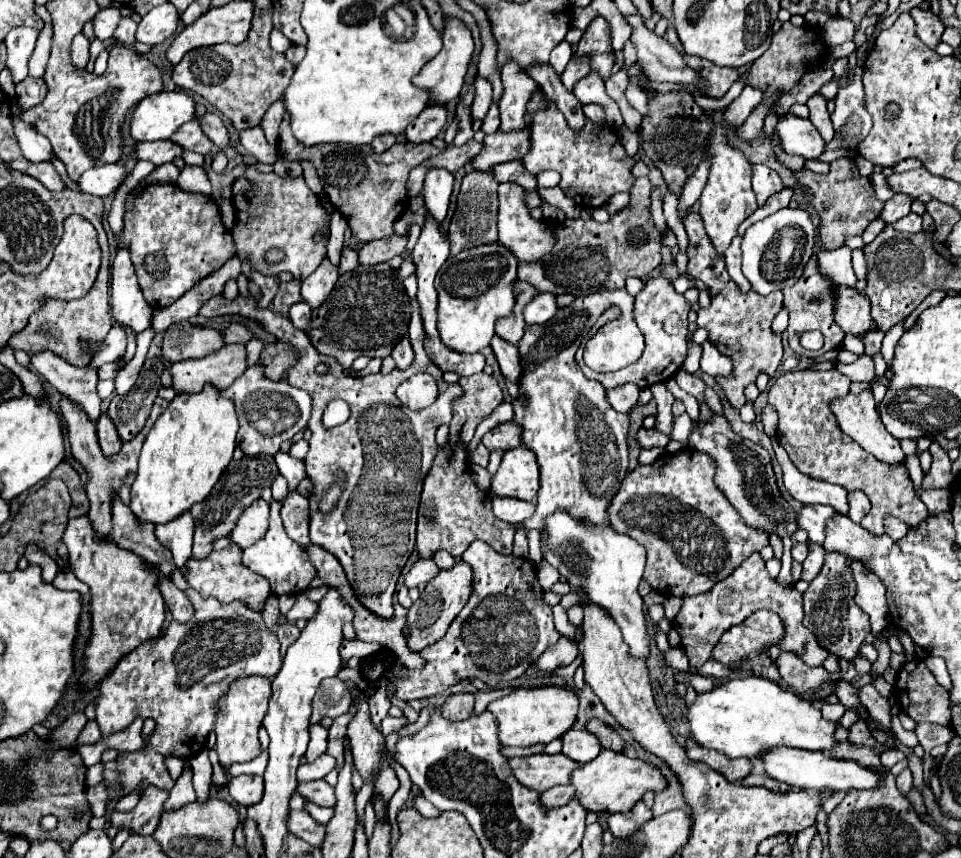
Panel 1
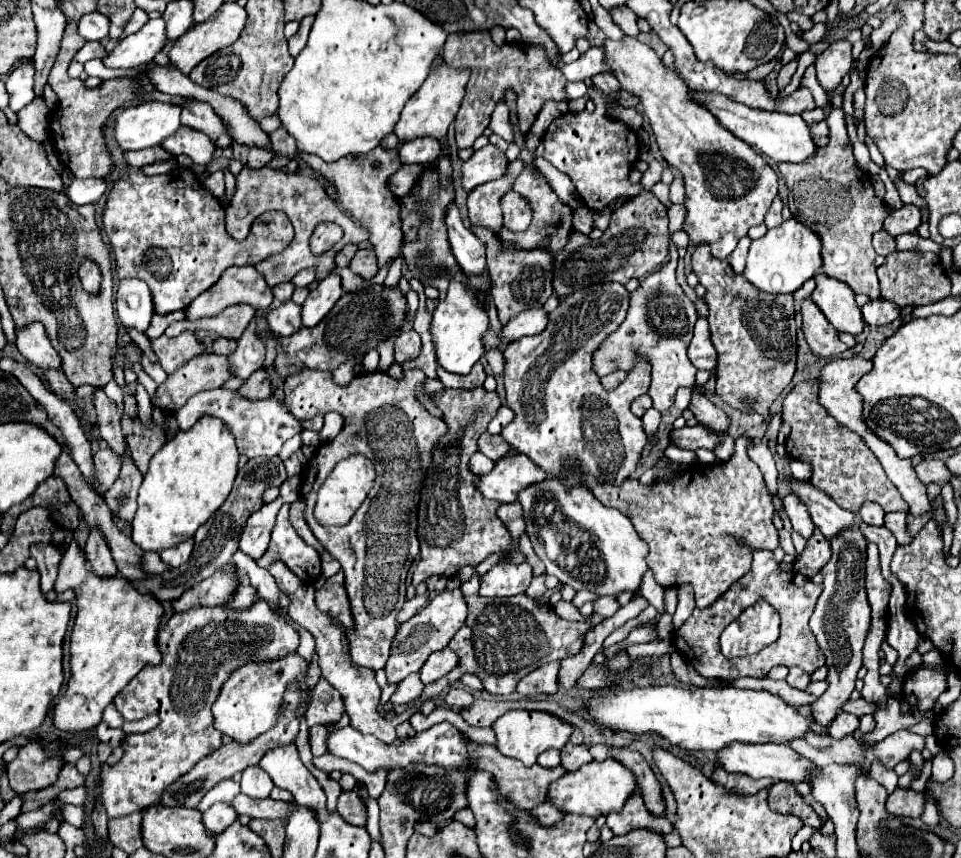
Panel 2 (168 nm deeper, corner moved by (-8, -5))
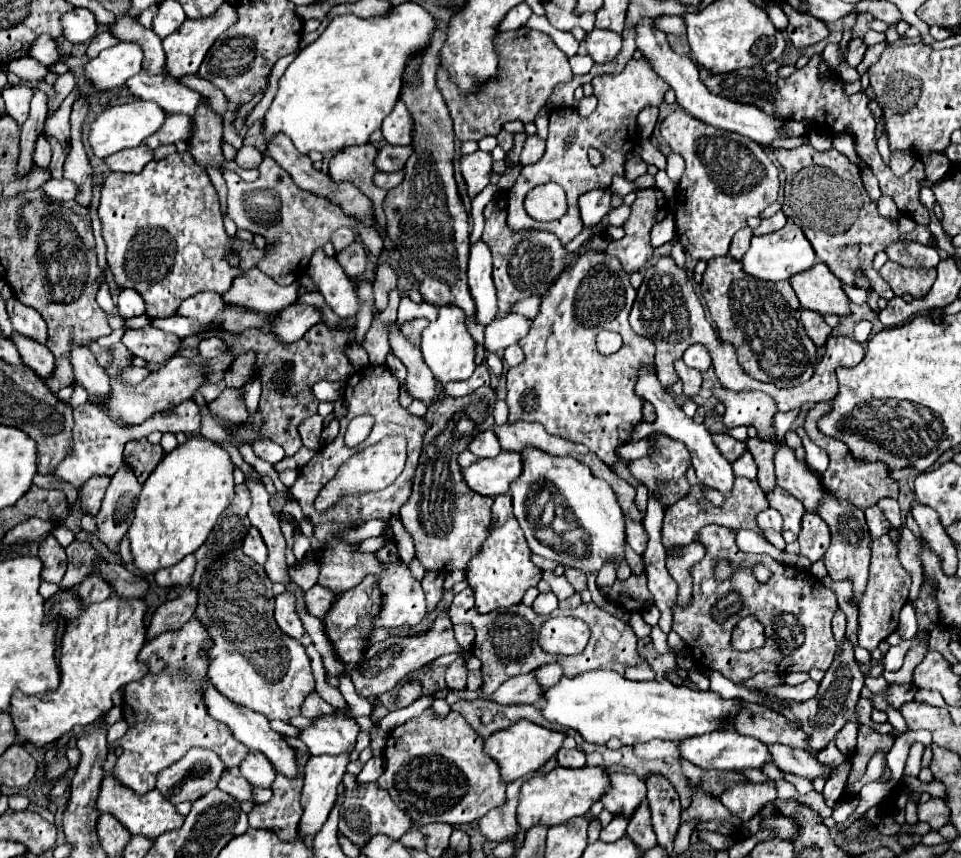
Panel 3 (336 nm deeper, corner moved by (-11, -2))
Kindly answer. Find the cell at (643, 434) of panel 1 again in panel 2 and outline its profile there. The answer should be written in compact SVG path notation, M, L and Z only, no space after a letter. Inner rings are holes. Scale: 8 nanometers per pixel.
M702 425L696 427L682 427L682 429L674 429L670 431L670 443L680 447L680 449L714 449L714 445L718 445L720 437L712 437L712 433L708 433Z

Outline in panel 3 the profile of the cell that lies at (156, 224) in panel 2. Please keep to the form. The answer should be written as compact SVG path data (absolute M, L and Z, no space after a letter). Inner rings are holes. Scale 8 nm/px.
M175 152L175 154L171 154L171 156L163 158L163 160L151 160L151 162L147 162L147 166L145 166L139 174L119 174L119 172L109 174L109 176L105 178L103 186L101 186L99 218L101 218L101 224L103 224L103 238L105 238L105 242L107 242L109 270L113 272L117 286L119 286L119 288L135 288L135 290L141 294L141 298L145 300L147 314L149 314L149 316L155 316L155 318L173 316L183 300L187 300L187 298L191 298L191 296L195 296L195 294L199 294L199 292L207 292L207 290L209 290L209 292L225 294L225 292L231 288L233 280L235 280L237 276L245 274L247 270L255 268L257 262L259 262L259 258L265 254L265 250L255 248L251 242L243 242L243 240L239 240L239 238L231 238L231 236L225 232L223 218L221 218L221 212L219 212L219 196L217 196L217 192L215 192L215 188L213 188L213 184L211 184L211 180L209 180L209 176L207 176L207 172L205 172L205 170L199 170L199 168L195 166L195 162L193 162L193 158L191 158L189 152ZM229 248L233 248L233 250L239 252L239 258L241 258L239 266L227 264L225 254L227 254Z

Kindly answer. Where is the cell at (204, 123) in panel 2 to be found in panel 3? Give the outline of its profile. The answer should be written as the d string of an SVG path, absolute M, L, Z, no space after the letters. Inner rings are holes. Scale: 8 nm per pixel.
M141 70L125 84L133 96L157 102L167 114L187 114L193 118L201 100L201 94L187 88L185 84L165 74L149 74L147 70Z

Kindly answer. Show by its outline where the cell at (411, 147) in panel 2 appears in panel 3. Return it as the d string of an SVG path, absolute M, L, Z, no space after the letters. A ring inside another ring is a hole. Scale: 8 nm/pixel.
M385 144L379 148L375 156L375 168L381 172L397 172L403 170L407 158L411 156L411 146L391 146Z

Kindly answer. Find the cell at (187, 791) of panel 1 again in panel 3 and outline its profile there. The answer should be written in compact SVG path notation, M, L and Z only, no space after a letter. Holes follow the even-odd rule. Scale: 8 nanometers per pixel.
M193 748L189 750L179 762L171 764L169 768L165 768L159 776L157 776L157 790L163 794L163 798L167 798L171 804L179 804L179 802L193 802L197 798L201 798L203 794L207 794L209 790L217 788L219 782L219 774L223 774L223 770L227 772L227 768L223 766L223 760L205 748Z

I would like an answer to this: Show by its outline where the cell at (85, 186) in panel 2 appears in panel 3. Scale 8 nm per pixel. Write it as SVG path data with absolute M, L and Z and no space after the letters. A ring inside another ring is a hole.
M51 178L51 180L47 180L43 186L41 186L41 190L43 190L43 194L47 196L47 198L51 198L51 200L73 200L75 198L75 194L77 194L77 190L75 190L75 184L73 182L67 182L65 178L61 178L61 180L55 180L55 178Z

